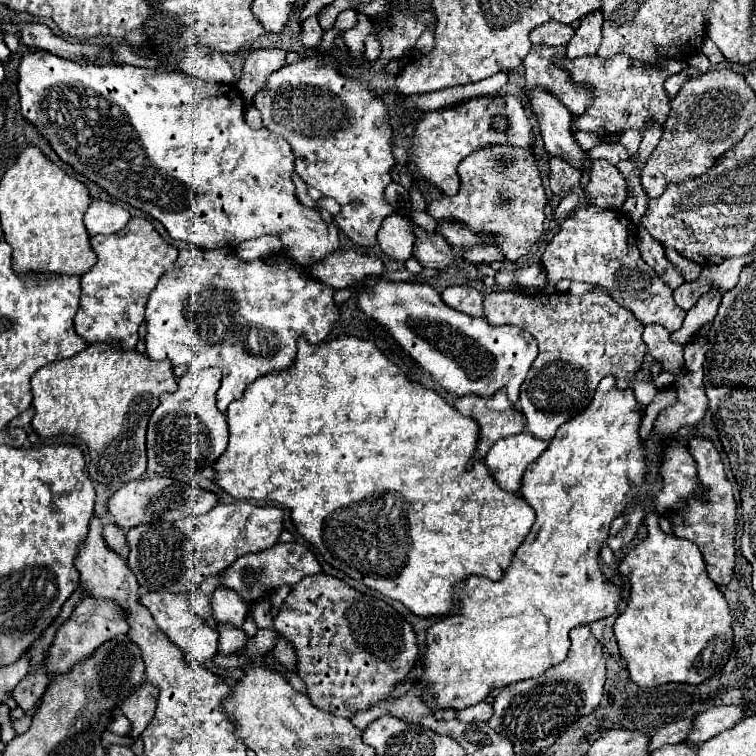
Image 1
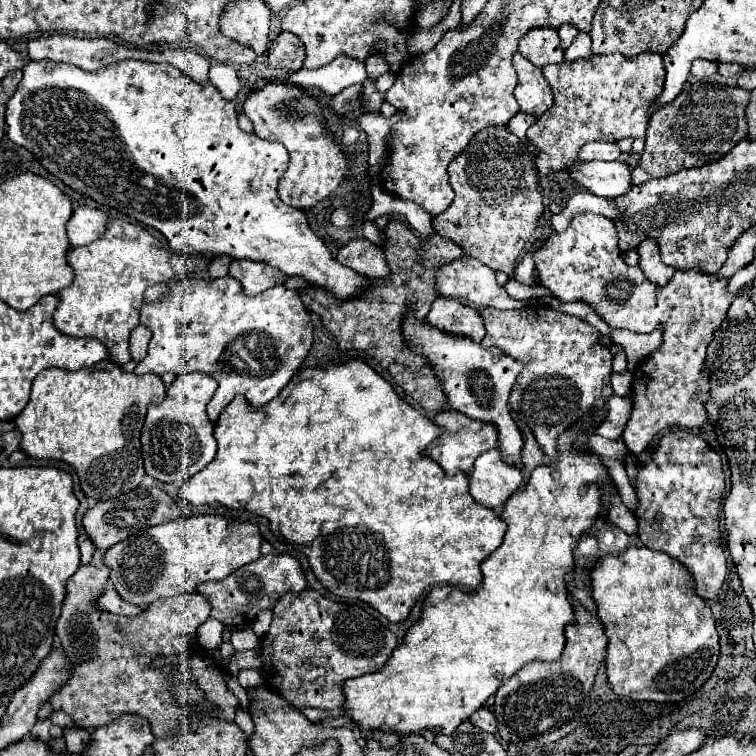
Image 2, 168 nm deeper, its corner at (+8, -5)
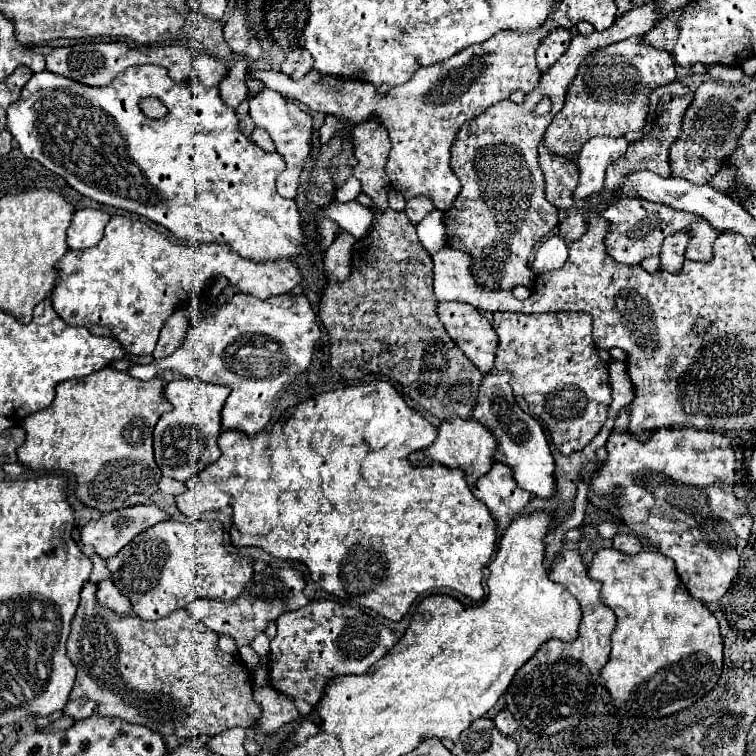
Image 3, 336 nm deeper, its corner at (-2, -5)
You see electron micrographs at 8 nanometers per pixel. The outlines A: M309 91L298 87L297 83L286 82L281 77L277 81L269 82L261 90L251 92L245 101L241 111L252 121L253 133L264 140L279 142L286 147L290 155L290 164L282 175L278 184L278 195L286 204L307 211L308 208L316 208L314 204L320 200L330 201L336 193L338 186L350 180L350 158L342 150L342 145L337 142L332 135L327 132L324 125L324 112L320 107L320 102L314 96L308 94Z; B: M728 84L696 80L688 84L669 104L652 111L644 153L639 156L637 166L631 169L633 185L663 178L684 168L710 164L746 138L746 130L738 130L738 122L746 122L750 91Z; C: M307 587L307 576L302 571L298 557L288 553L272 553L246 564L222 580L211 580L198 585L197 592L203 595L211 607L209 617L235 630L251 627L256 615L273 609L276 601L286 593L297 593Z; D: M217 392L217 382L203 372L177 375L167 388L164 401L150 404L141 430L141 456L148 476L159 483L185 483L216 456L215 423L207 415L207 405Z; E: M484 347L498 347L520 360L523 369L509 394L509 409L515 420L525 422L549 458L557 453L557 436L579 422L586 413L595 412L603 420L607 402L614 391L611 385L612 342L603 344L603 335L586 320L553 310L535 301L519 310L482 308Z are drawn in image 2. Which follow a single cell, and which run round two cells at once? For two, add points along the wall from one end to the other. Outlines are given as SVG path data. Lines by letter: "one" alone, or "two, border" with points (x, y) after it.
A: one
B: one
C: one
D: one
E: one

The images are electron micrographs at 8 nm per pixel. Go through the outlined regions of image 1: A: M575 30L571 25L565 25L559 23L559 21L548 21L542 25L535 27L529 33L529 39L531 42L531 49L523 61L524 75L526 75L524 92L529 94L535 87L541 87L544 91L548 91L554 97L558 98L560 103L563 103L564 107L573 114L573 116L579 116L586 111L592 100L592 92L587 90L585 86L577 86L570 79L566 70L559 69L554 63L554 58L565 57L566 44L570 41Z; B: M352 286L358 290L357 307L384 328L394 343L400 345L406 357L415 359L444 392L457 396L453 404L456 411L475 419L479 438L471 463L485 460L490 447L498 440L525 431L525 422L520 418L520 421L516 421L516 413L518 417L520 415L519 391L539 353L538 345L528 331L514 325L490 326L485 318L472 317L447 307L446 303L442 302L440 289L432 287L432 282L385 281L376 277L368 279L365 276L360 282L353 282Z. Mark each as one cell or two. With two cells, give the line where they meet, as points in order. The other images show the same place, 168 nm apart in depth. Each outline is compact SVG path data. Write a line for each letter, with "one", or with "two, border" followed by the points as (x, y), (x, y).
A: two, border (531, 44), (548, 46), (564, 46)
B: two, border (457, 397), (468, 393), (489, 397), (497, 390), (502, 389), (508, 400), (517, 407)

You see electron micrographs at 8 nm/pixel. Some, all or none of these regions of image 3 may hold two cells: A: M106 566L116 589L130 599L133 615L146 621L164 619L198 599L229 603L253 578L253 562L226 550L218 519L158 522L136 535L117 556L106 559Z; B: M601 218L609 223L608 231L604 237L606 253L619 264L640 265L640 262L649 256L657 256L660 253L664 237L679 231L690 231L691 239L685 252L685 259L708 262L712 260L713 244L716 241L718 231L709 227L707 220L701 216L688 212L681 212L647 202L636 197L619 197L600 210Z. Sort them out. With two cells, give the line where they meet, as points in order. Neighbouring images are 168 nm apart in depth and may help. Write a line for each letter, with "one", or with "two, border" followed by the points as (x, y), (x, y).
A: one
B: one

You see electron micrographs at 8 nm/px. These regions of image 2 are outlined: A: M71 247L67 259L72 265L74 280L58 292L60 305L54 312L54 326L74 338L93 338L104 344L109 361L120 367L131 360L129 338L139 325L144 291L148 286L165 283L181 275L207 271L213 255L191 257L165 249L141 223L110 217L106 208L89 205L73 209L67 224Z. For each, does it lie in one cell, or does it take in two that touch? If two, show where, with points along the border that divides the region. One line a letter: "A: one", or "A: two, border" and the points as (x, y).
A: two, border (111, 217), (108, 220), (107, 228), (97, 239), (83, 245), (71, 247)

